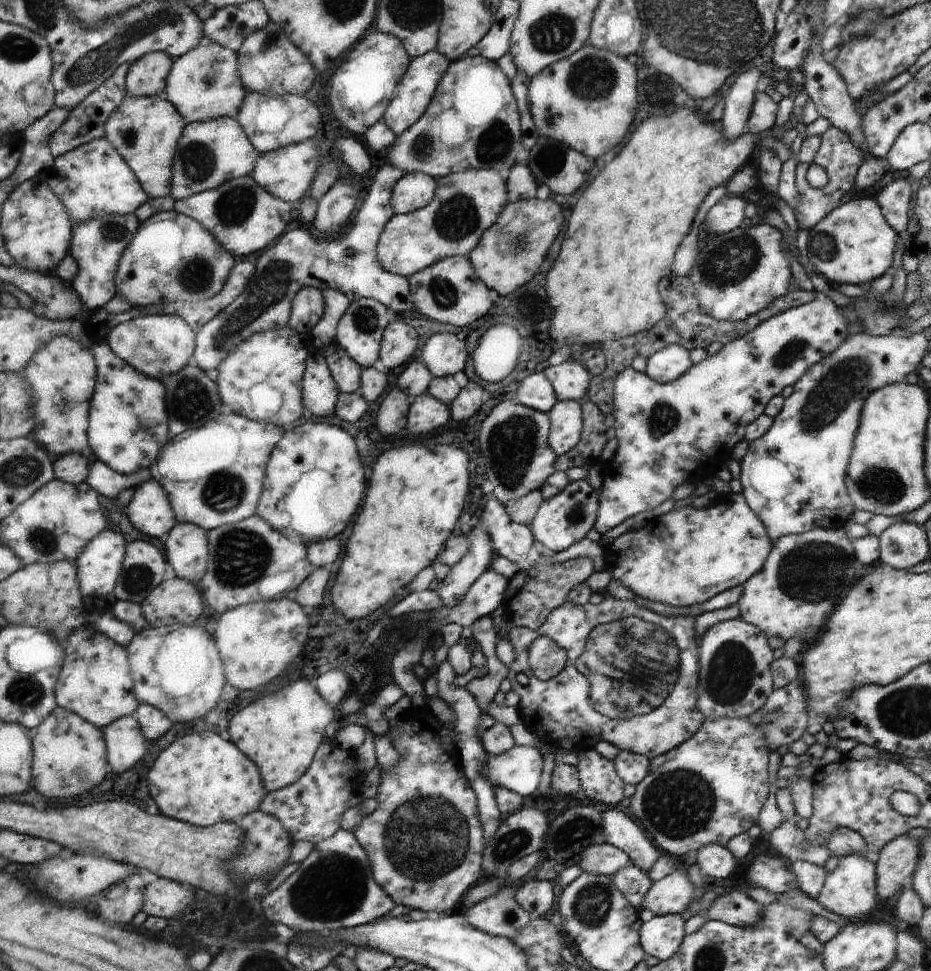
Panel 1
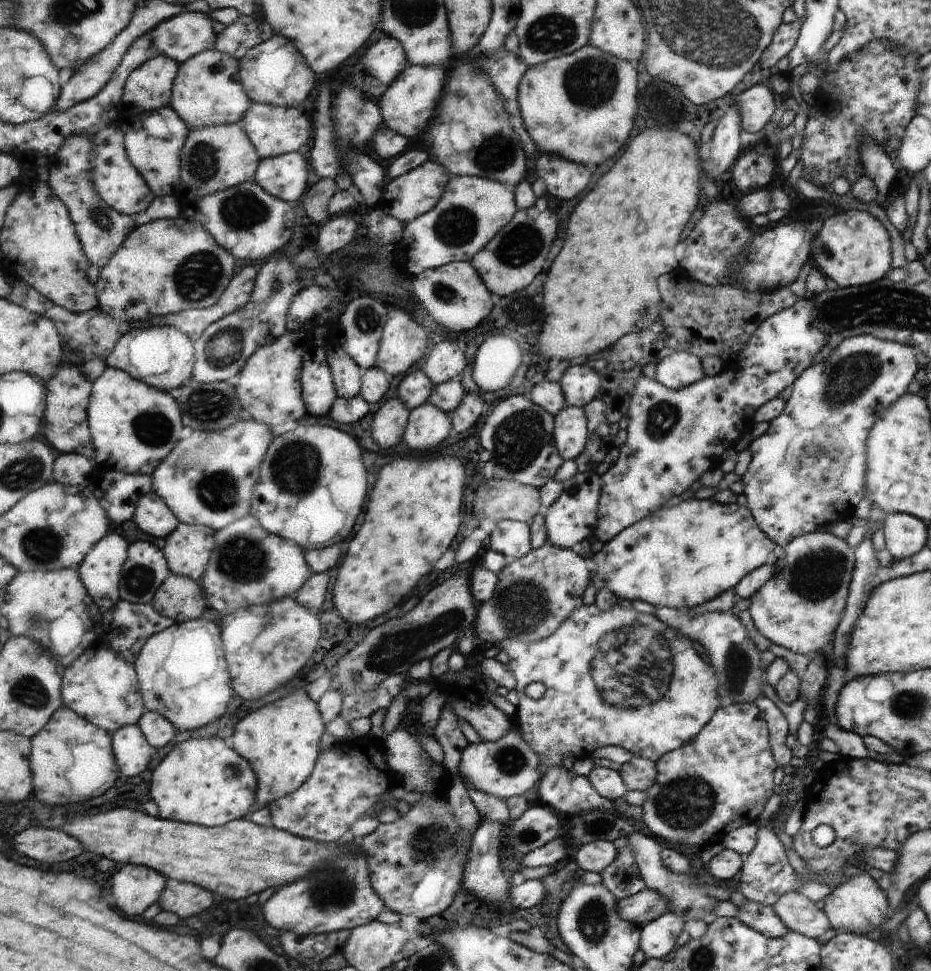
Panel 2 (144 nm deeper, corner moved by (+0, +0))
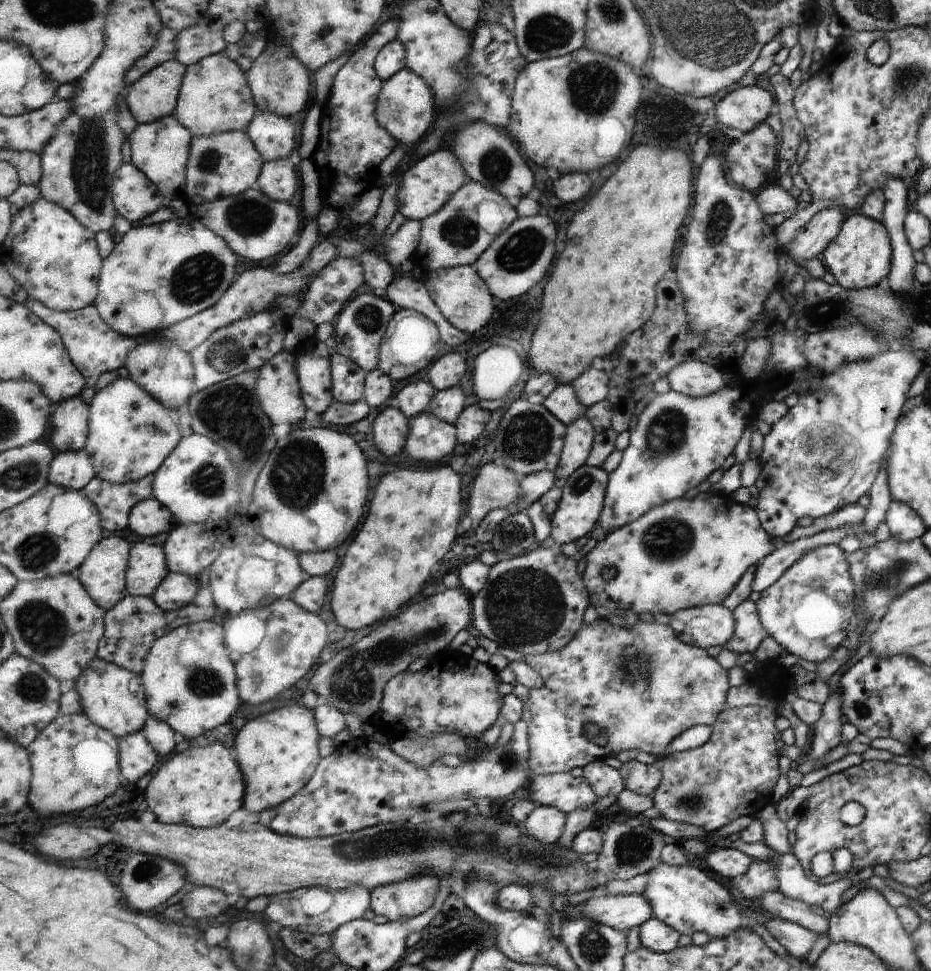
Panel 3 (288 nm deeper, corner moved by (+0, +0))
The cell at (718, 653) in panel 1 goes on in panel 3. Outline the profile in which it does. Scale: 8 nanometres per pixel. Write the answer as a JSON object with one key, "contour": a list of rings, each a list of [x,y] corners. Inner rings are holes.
{"contour":[[[699,606],[689,610],[679,610],[669,618],[671,630],[689,646],[707,650],[715,646],[717,650],[733,636],[735,618],[733,612],[719,606]]]}

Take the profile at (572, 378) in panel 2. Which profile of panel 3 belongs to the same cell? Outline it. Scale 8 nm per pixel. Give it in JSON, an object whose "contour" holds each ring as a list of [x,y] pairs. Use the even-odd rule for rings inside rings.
{"contour":[[[585,370],[579,378],[575,378],[569,386],[573,388],[575,392],[575,398],[579,400],[579,404],[583,408],[589,408],[589,406],[595,406],[599,402],[605,400],[607,396],[607,384],[609,384],[609,376],[601,370]]]}

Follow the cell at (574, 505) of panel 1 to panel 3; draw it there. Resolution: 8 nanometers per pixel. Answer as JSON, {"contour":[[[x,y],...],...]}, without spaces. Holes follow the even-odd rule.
{"contour":[[[579,466],[567,478],[567,482],[561,488],[563,494],[559,500],[559,508],[553,514],[553,540],[557,548],[569,542],[583,542],[587,534],[597,526],[603,512],[607,482],[609,482],[609,474],[605,474],[601,468],[591,468],[591,466]]]}

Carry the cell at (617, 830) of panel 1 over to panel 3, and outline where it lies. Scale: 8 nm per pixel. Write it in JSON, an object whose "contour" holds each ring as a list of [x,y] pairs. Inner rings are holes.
{"contour":[[[659,862],[653,870],[647,872],[643,896],[651,904],[651,918],[665,922],[679,934],[693,936],[697,932],[705,932],[711,938],[727,938],[749,926],[749,922],[739,916],[739,908],[731,900],[731,892],[705,876],[701,870],[687,864],[675,868]]]}

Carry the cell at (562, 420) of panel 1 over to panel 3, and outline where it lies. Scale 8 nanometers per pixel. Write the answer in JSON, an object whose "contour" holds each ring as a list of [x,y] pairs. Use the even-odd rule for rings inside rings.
{"contour":[[[581,408],[581,414],[567,424],[567,432],[563,438],[563,452],[561,452],[561,460],[559,460],[559,468],[555,470],[555,474],[559,476],[559,480],[555,480],[555,488],[563,488],[563,484],[567,482],[567,478],[585,464],[591,448],[593,448],[593,426],[591,422],[585,418],[583,414],[585,408]]]}

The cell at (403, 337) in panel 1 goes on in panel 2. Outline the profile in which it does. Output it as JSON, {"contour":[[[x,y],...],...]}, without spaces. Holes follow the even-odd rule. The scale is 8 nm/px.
{"contour":[[[389,310],[391,316],[385,326],[381,350],[379,350],[379,368],[389,376],[405,374],[427,350],[427,334],[421,322],[415,322],[403,310]]]}

